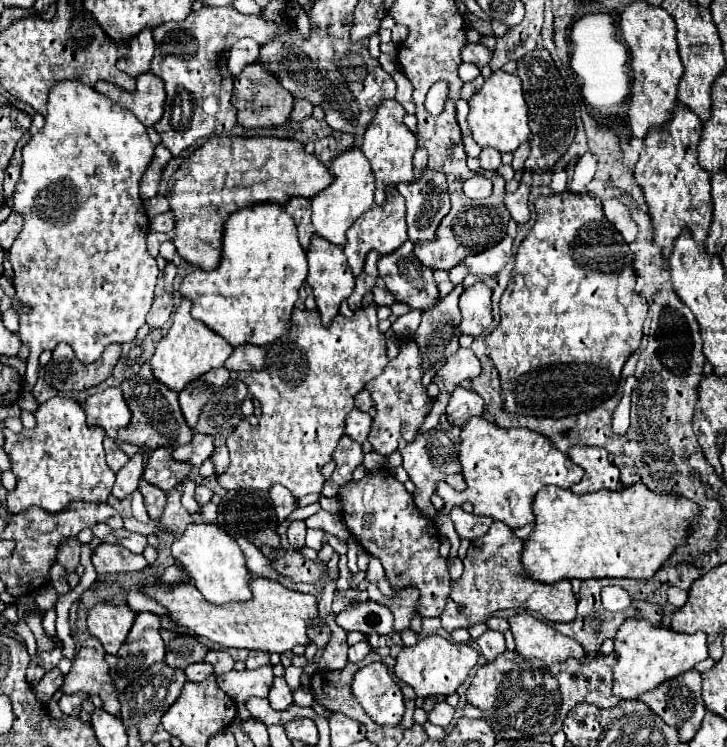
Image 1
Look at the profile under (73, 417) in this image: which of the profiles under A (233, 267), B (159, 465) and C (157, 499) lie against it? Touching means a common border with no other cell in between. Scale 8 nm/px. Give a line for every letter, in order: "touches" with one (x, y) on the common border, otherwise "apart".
A: apart
B: apart
C: apart

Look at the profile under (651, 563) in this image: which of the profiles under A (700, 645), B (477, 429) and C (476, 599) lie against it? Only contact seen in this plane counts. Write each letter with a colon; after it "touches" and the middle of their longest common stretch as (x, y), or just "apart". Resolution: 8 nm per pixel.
A: apart
B: touches (537, 492)
C: touches (533, 578)

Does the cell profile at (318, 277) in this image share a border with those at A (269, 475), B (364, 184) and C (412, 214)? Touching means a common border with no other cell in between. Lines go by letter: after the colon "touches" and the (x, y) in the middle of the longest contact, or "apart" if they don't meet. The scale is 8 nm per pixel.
A: touches (321, 321)
B: touches (328, 241)
C: apart

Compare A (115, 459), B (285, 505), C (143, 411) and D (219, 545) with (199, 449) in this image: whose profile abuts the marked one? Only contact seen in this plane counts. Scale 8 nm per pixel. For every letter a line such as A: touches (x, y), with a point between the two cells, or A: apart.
A: apart
B: apart
C: touches (185, 444)
D: apart

